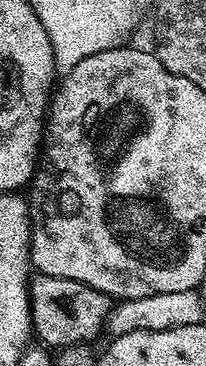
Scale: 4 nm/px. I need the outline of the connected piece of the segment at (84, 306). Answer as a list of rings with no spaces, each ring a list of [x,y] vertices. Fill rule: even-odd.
[[[36,274],[35,277],[29,281],[28,284],[28,299],[30,300],[30,312],[32,313],[32,333],[38,339],[41,338],[43,345],[48,348],[63,348],[66,346],[78,346],[81,344],[91,343],[93,340],[91,338],[96,338],[105,329],[106,323],[108,321],[108,314],[112,310],[114,305],[113,299],[109,298],[107,294],[98,292],[94,288],[90,288],[86,284],[82,284],[78,280],[66,280],[62,276],[46,276],[45,274]]]

